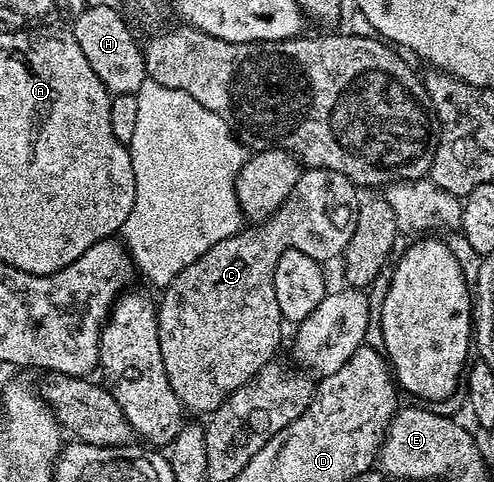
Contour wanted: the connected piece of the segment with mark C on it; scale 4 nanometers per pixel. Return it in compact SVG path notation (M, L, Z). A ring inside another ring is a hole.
M306 168L300 174L300 178L296 178L296 186L292 186L292 194L288 194L285 202L269 218L255 223L253 226L243 227L242 231L232 234L232 238L224 238L224 242L216 242L216 246L212 246L212 250L200 254L200 258L196 258L196 262L192 262L192 266L184 266L184 270L180 270L180 274L176 274L176 278L168 281L165 285L167 288L162 292L162 301L159 299L156 304L160 354L164 357L164 374L168 374L168 382L172 386L176 398L180 398L183 409L190 411L191 408L192 411L203 412L203 414L216 411L233 392L240 390L240 386L244 386L244 382L251 380L265 364L271 363L277 357L274 355L277 354L278 347L282 344L284 321L280 314L280 306L276 302L276 262L280 262L280 254L284 254L284 250L289 248L304 250L304 254L308 254L308 258L319 262L334 260L337 256L339 259L352 242L352 234L356 230L356 214L360 203L358 192L359 189L355 184L348 178L344 178L344 174L336 174L336 170Z

